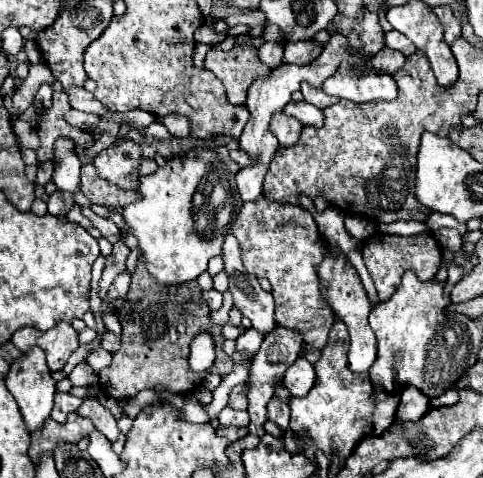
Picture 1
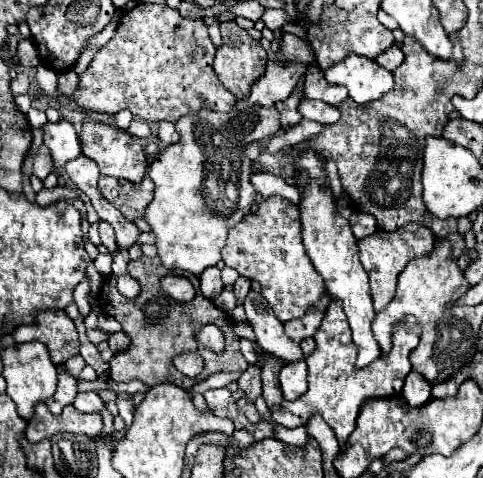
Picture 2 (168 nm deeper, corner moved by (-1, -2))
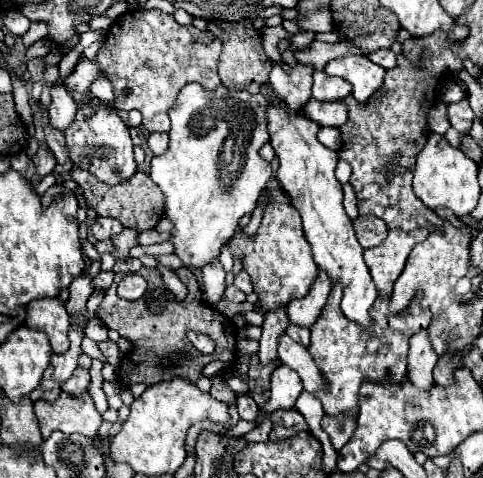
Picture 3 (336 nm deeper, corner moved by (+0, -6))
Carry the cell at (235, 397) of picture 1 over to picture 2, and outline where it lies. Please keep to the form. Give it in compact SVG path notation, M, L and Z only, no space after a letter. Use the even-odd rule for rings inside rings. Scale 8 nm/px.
M248 366L238 380L238 388L244 390L246 398L254 402L260 396L260 366Z

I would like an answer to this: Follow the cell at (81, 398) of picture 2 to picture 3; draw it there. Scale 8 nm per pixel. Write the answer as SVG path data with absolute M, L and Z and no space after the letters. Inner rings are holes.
M77 368L73 372L73 376L63 384L63 392L79 398L89 390L89 372L83 368Z

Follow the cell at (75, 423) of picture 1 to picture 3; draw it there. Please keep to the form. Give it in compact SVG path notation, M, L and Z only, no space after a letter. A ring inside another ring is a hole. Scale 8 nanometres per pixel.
M61 394L57 402L39 400L35 402L35 414L45 440L55 430L61 430L65 434L77 432L87 438L95 438L103 422L89 394L83 394L81 398Z

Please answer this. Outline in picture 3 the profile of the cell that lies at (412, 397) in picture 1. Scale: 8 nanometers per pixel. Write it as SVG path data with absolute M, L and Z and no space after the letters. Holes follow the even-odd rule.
M419 332L411 336L409 342L409 356L407 356L407 370L409 380L419 390L429 390L433 386L433 368L437 364L437 354L427 340L427 332Z

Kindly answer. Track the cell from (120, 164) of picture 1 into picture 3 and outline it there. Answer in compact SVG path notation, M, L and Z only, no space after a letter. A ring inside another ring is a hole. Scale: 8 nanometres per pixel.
M99 100L81 104L71 128L67 128L65 132L65 140L67 140L67 152L71 154L73 162L79 168L89 170L105 184L125 182L137 172L129 128L109 104L103 104Z

